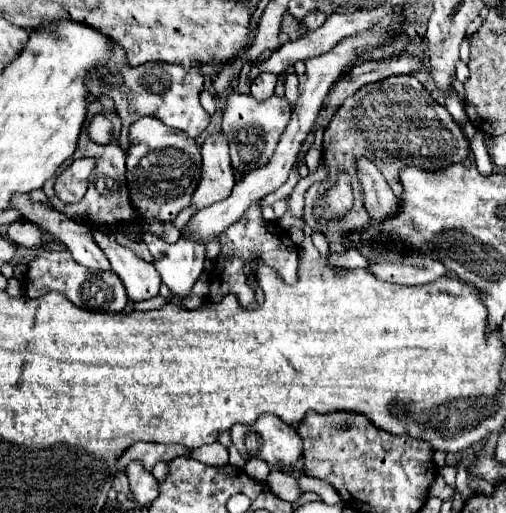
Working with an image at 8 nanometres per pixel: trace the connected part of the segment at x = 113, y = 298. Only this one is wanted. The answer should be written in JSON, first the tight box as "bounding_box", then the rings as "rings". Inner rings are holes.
{"bounding_box":[26,250,128,312],"rings":[[[42,250],[34,260],[30,260],[26,272],[26,284],[28,284],[26,288],[28,298],[38,298],[50,290],[60,290],[74,306],[84,310],[122,312],[128,302],[124,284],[112,270],[92,270],[88,266],[82,266],[66,250],[64,252]]]}

